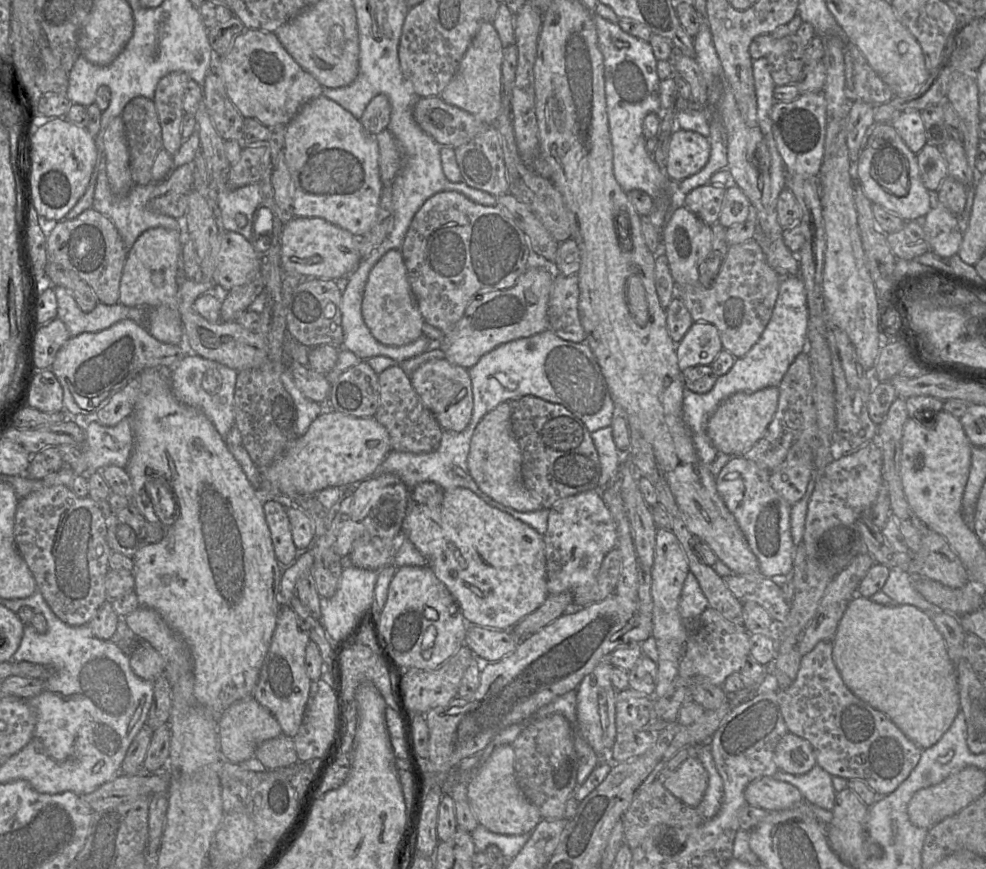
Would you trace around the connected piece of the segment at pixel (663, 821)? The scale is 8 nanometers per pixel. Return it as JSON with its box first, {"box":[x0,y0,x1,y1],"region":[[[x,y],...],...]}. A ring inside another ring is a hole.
{"box":[622,778,705,850],"region":[[[656,778],[639,789],[630,806],[625,811],[622,821],[624,826],[624,843],[633,850],[637,848],[647,835],[658,825],[697,827],[701,825],[705,819],[695,808],[687,806],[672,795],[664,787],[661,779]]]}

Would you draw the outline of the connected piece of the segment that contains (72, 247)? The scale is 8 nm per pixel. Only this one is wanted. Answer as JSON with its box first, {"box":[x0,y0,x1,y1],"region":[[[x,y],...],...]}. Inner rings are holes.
{"box":[46,208,128,302],"region":[[[89,208],[72,220],[59,220],[46,239],[47,262],[75,272],[94,292],[98,302],[119,302],[120,281],[128,250],[114,224],[101,213]]]}

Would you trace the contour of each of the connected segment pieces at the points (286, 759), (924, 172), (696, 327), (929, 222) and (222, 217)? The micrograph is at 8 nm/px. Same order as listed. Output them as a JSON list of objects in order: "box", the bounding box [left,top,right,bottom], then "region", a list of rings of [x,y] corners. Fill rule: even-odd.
[{"box":[255,733,299,770],"region":[[[284,733],[262,742],[255,751],[255,757],[267,770],[289,767],[299,761],[293,738]]]},{"box":[917,143,948,192],"region":[[[929,143],[917,153],[920,176],[929,192],[937,192],[948,176],[947,163],[941,149]]]},{"box":[675,322,723,372],"region":[[[694,322],[682,340],[675,345],[678,368],[681,372],[687,368],[710,365],[723,349],[717,328],[707,322]]]},{"box":[921,202,963,258],"region":[[[934,202],[921,223],[932,252],[942,258],[958,254],[963,234],[956,215],[942,204]]]},{"box":[218,170,260,242],"region":[[[224,170],[218,182],[218,220],[223,230],[238,233],[251,242],[253,215],[260,202],[260,186],[251,183],[231,191],[226,186],[228,172],[229,170]],[[237,214],[243,214],[247,218],[243,228],[235,222]]]}]

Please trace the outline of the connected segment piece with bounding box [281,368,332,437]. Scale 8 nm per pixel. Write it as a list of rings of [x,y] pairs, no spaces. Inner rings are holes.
[[[285,369],[281,374],[281,381],[283,386],[292,396],[296,410],[297,410],[297,422],[296,433],[297,436],[304,435],[310,424],[325,410],[332,409],[328,403],[319,404],[313,400],[308,399],[296,386],[293,376],[289,369]]]

